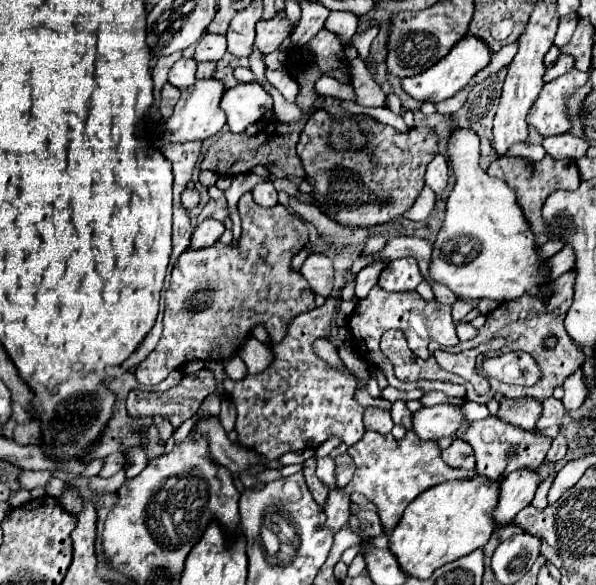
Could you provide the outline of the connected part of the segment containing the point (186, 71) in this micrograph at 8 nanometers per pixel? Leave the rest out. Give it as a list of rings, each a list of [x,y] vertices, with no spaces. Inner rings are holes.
[[[182,57],[172,65],[172,69],[168,73],[168,83],[172,83],[174,87],[178,87],[180,91],[184,91],[184,89],[188,89],[196,81],[196,70],[197,63],[194,59],[185,59]]]

